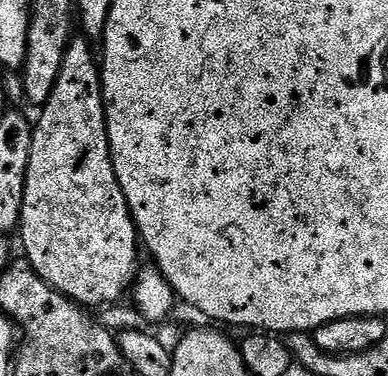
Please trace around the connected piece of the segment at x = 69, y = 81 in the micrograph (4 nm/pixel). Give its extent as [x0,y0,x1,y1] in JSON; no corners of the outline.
[21,37,139,309]

